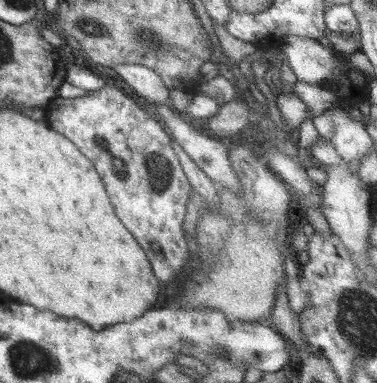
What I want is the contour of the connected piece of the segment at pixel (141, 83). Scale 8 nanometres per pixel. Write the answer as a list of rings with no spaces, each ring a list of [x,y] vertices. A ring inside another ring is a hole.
[[[123,64],[113,68],[129,84],[135,94],[145,97],[152,104],[170,104],[170,87],[150,67],[139,64]]]

